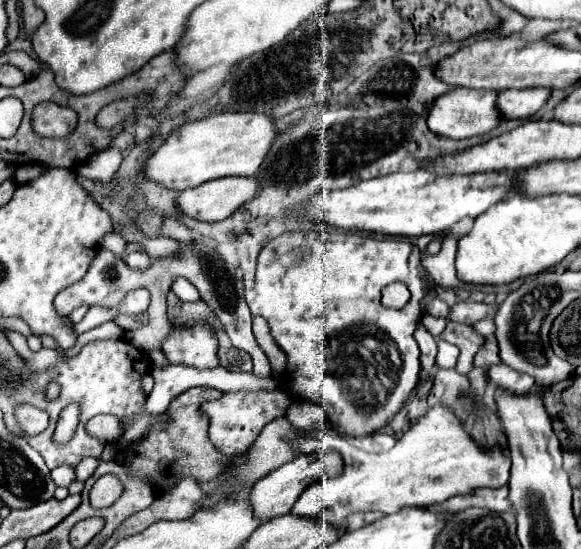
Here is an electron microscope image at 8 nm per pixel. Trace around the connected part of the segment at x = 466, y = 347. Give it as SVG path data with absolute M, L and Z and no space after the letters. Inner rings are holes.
M449 320L445 332L441 334L443 340L455 346L459 346L460 354L456 364L456 370L461 374L466 376L473 368L473 359L475 352L483 346L485 338L475 332L473 326L465 326L465 324L453 324Z

